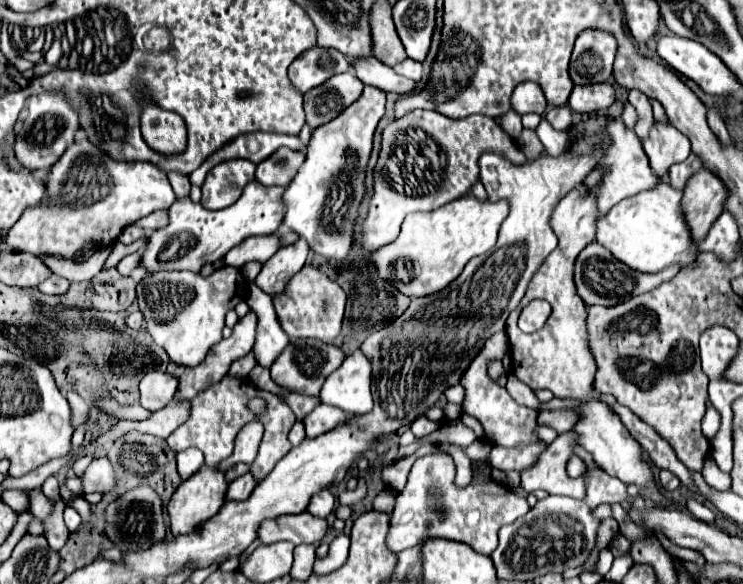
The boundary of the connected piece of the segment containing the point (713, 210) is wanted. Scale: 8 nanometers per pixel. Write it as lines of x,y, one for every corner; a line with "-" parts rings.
701,169
695,173
683,189
683,215
687,215
687,227
691,227
691,239
697,243
705,239
711,223
721,215
727,189
721,179
711,171

